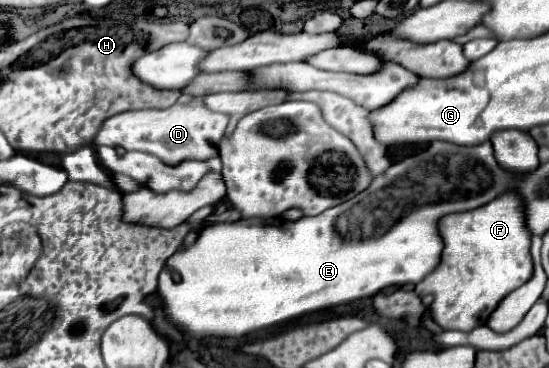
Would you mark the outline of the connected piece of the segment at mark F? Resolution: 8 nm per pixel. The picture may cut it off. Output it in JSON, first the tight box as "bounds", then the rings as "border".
{"bounds":[402,190,532,332],"border":[[[508,190],[486,206],[440,218],[438,226],[444,242],[438,266],[416,286],[406,284],[402,288],[414,289],[418,296],[432,294],[434,302],[430,304],[430,312],[434,322],[444,330],[470,332],[486,324],[504,296],[532,278],[532,234],[526,226],[524,200],[516,190]]]}

